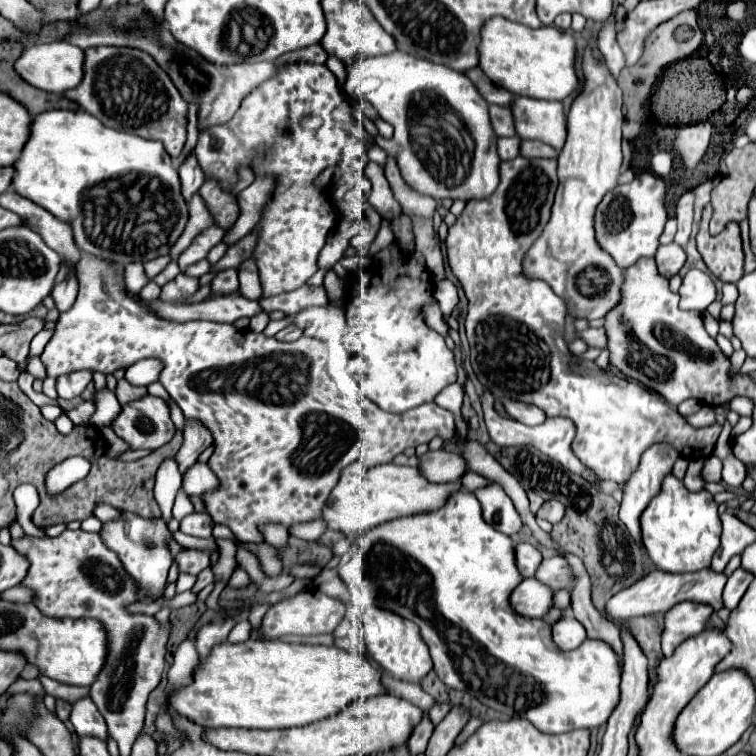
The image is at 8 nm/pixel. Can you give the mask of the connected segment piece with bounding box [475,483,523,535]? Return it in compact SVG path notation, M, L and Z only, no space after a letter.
M491 483L485 489L477 489L475 495L483 507L483 519L491 527L495 527L505 535L515 535L521 531L523 521L513 501L509 499L509 495L505 495L505 491L501 491L501 487Z

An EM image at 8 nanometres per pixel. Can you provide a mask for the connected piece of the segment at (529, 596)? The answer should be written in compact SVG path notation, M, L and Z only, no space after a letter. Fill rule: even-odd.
M523 579L519 587L511 595L513 609L523 617L545 617L553 607L553 591L541 585L537 579Z

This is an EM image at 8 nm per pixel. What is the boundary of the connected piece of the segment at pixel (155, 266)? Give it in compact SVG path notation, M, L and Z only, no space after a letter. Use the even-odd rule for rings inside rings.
M165 255L165 257L161 257L161 259L153 259L153 261L145 263L145 273L149 275L149 279L153 279L153 277L159 275L169 263L171 263L171 257L169 257L169 255Z

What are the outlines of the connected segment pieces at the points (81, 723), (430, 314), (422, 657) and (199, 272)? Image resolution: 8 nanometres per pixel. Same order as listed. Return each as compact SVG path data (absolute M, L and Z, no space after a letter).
M81 699L81 701L73 703L69 721L73 723L75 731L83 737L95 737L101 741L107 741L107 737L109 737L105 719L101 717L99 709L95 707L95 703L91 699Z
M437 301L423 307L423 321L425 321L431 329L435 329L437 333L441 333L443 337L447 335L447 325L445 325L445 321L443 321L443 315L441 315L441 309L439 309L439 303L437 303Z
M373 607L371 617L365 621L365 625L367 625L365 627L367 651L369 651L371 659L375 659L383 667L383 671L387 671L389 675L393 675L401 681L411 681L411 683L419 683L429 673L429 669L433 667L429 647L423 641L419 627L413 621L403 619L401 615L397 615L393 611Z
M203 259L193 265L189 265L185 275L189 275L189 277L203 277L205 273L209 273L209 269L211 269L211 264L207 259Z

